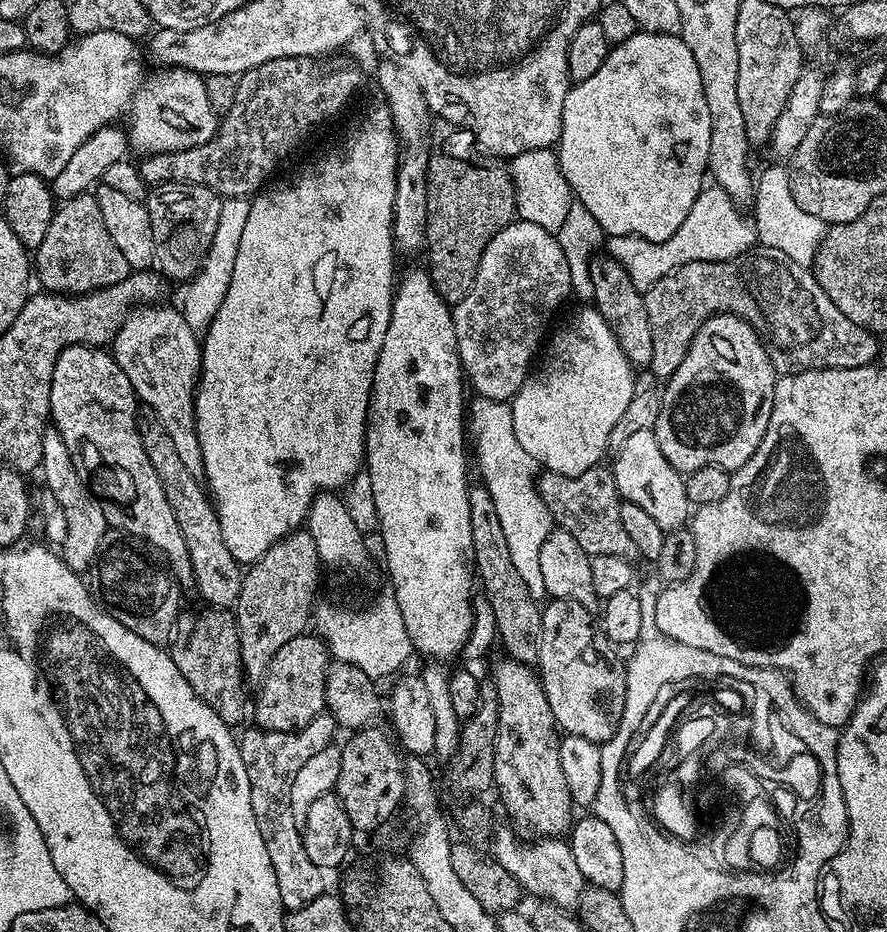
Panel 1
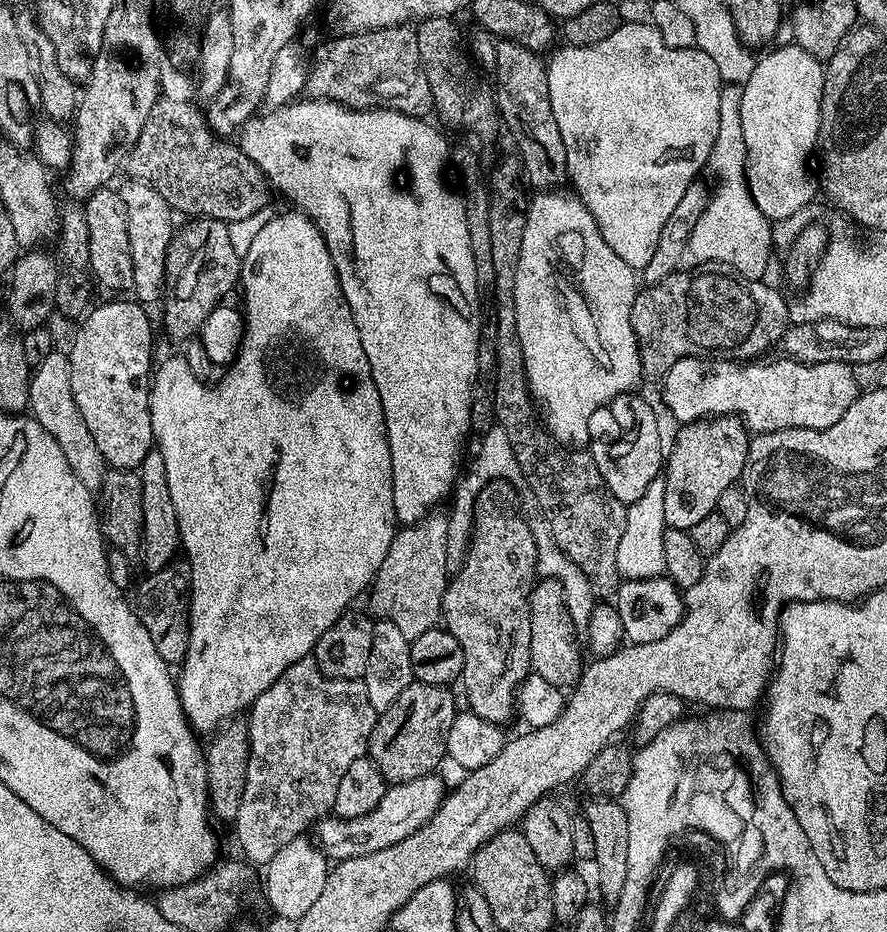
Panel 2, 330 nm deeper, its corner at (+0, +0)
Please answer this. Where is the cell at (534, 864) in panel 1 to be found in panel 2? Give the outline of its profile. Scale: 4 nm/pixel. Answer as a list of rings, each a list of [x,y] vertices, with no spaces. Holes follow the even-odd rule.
[[[433,774],[385,787],[382,802],[378,802],[370,814],[362,814],[362,818],[342,818],[329,814],[317,820],[314,824],[315,843],[329,861],[339,862],[374,854],[374,850],[386,850],[386,846],[394,846],[394,842],[410,838],[414,830],[420,830],[430,822],[430,818],[434,818],[438,806],[444,801],[446,787],[438,777]]]

